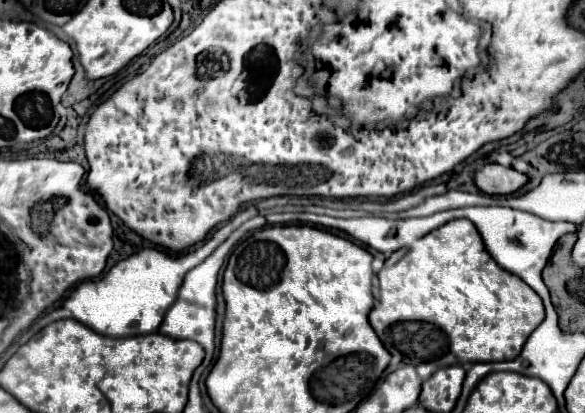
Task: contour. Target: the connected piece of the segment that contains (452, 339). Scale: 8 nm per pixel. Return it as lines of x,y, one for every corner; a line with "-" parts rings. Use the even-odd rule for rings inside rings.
468,219
448,221
410,247
394,251
378,273
378,289
380,297
368,319
382,345
390,353
400,353
408,359
418,357
418,361
432,361
438,367
516,359
528,335
544,319
544,307
538,293
490,259
476,227

